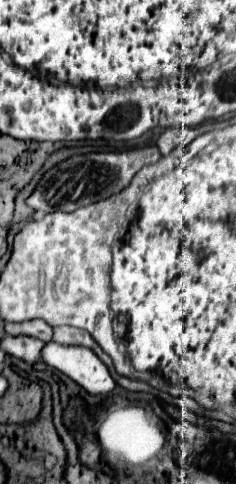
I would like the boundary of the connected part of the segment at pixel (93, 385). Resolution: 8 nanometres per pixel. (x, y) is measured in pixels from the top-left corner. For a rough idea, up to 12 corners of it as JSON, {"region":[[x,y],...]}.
{"region":[[48,342],[44,362],[94,396],[110,396],[116,382],[88,348]]}

